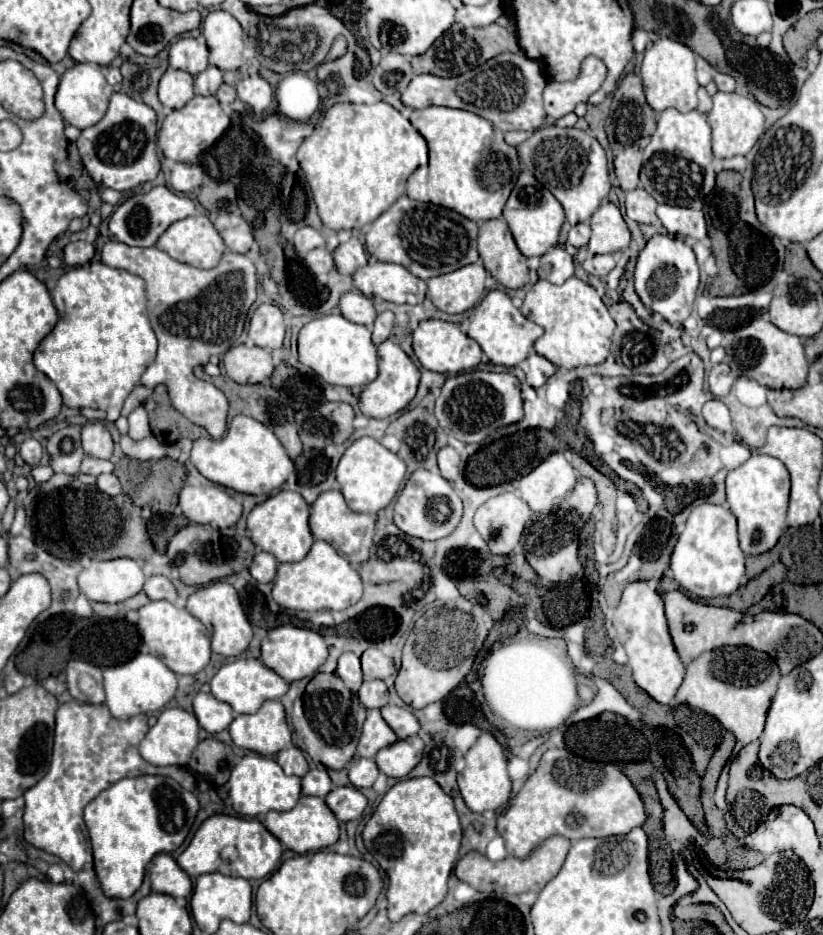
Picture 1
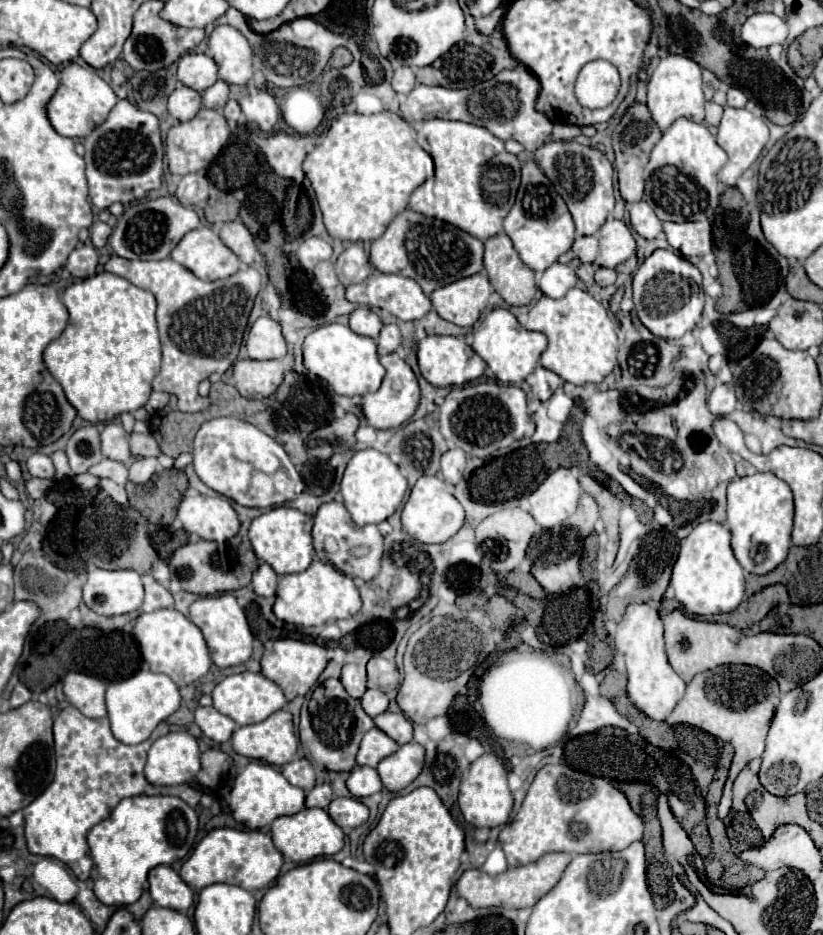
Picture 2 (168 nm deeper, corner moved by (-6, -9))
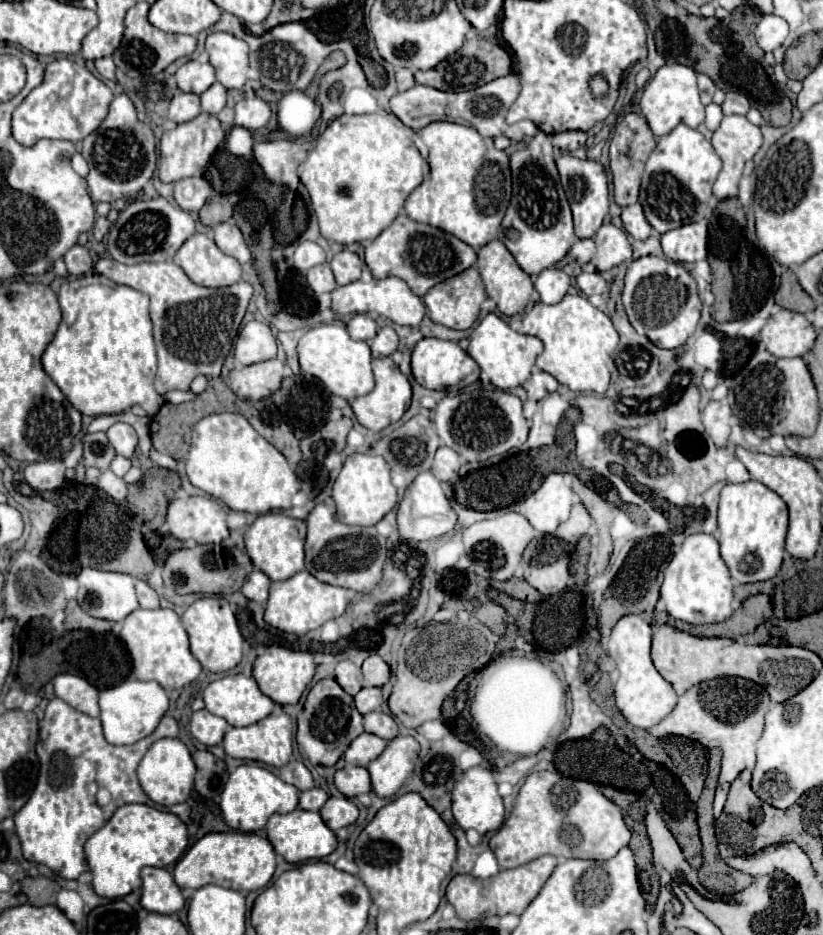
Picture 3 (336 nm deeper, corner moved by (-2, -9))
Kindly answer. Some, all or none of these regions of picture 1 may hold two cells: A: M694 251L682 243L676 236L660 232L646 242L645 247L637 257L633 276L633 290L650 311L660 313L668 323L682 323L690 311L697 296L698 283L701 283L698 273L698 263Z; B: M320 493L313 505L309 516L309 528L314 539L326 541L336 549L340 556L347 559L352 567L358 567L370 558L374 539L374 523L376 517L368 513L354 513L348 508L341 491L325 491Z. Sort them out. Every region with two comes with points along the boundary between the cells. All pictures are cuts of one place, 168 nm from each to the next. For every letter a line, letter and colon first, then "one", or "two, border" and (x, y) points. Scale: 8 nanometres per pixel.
A: one
B: one

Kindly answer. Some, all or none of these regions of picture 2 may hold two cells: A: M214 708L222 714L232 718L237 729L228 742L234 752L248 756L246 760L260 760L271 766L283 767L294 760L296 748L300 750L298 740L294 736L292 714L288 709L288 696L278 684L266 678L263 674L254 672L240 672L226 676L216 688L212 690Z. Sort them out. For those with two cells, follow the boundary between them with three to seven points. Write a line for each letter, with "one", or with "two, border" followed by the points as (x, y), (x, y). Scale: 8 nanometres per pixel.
A: two, border (287, 708), (277, 709), (262, 721), (238, 726)

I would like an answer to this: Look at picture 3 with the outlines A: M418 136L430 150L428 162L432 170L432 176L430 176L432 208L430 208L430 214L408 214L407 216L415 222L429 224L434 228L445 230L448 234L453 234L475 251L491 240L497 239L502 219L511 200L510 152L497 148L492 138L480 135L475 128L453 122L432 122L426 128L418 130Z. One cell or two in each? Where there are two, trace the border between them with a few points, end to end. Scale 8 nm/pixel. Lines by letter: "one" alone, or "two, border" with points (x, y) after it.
A: one

